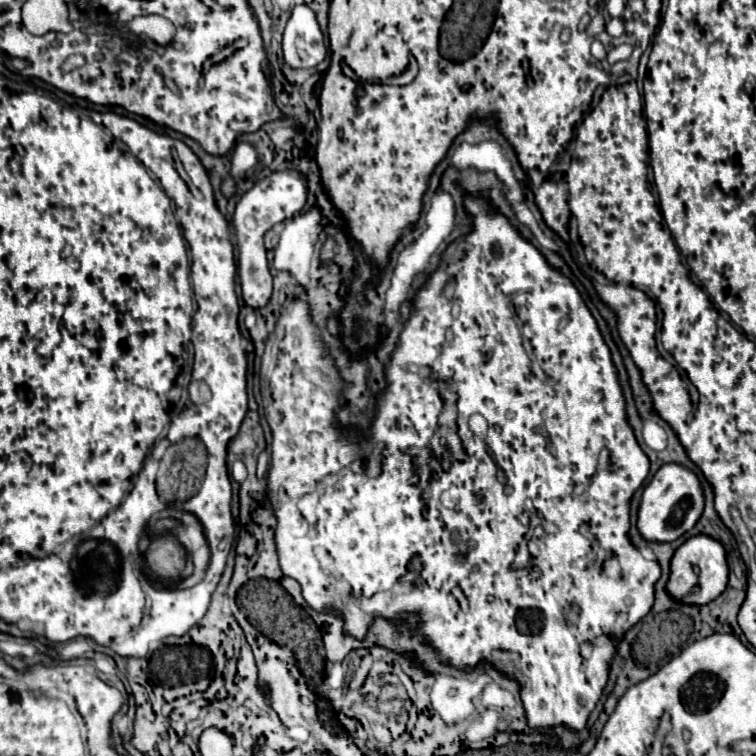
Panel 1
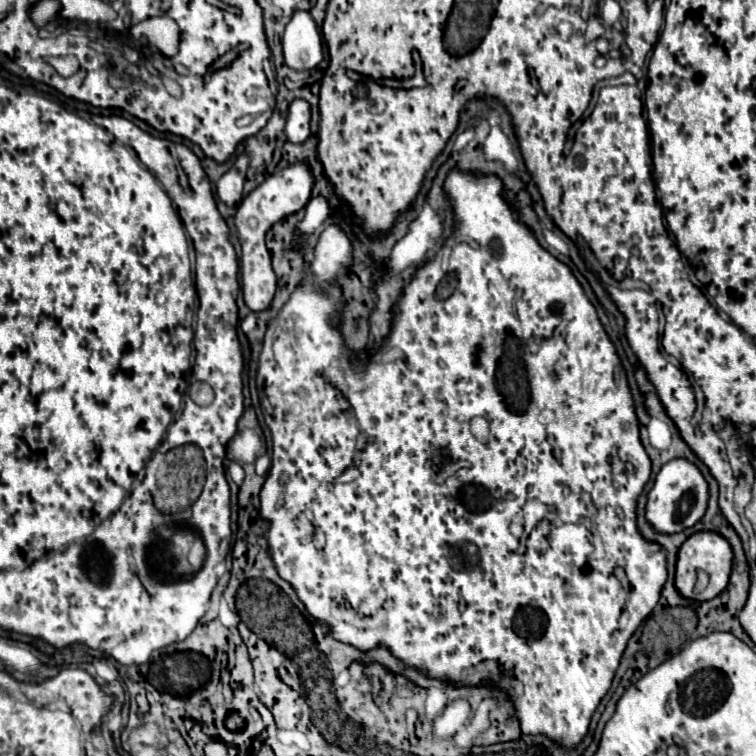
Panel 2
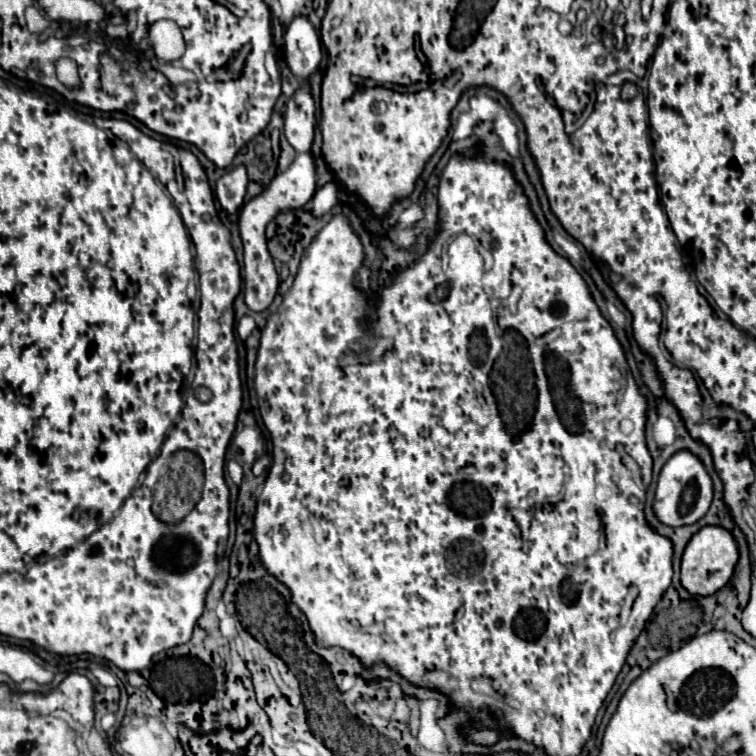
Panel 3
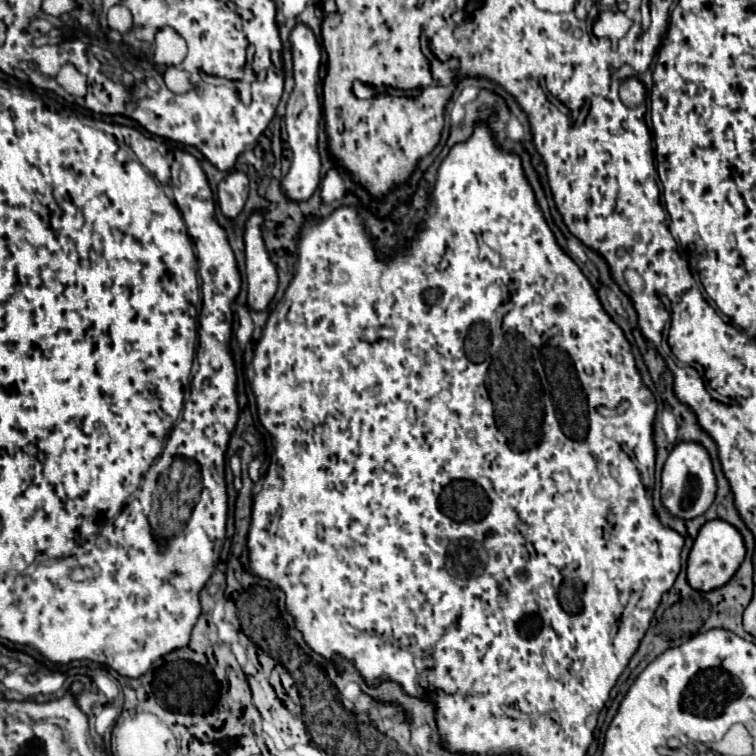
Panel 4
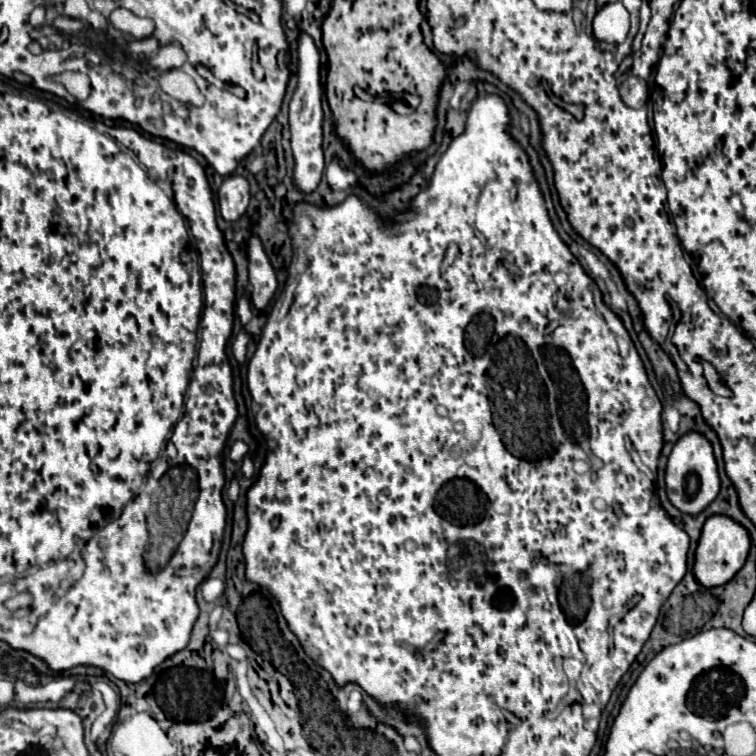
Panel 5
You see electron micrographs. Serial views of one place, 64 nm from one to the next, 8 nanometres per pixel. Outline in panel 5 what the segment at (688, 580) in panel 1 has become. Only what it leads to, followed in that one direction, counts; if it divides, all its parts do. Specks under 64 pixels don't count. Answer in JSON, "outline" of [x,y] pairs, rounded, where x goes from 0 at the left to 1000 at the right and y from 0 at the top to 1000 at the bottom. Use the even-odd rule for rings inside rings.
{"outline":[[[958,680],[939,683],[929,698],[929,709],[926,709],[923,725],[921,725],[921,743],[918,743],[921,767],[926,772],[931,772],[934,778],[960,772],[984,749],[992,722],[995,722],[992,704],[981,693],[976,693],[974,688],[968,688],[966,683],[958,683]]]}

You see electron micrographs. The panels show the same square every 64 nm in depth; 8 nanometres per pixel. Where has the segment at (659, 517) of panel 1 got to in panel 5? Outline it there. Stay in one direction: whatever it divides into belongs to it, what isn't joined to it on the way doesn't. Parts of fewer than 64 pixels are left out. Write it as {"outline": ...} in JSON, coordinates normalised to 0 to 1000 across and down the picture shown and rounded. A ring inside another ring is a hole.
{"outline":[[[915,569],[899,577],[897,585],[892,587],[881,616],[881,651],[886,664],[905,680],[929,677],[950,656],[952,630],[950,630],[950,616],[944,606],[944,593],[931,574]]]}

